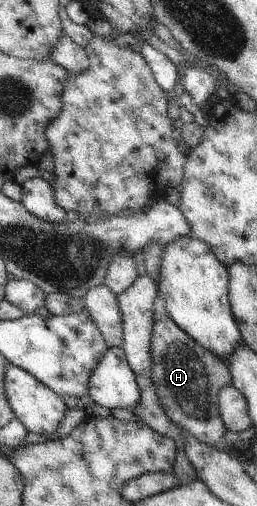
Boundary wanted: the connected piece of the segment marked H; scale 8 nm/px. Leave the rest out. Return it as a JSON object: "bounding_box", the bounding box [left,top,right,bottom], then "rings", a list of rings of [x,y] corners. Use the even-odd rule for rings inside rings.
{"bounding_box":[148,299,232,446],"rings":[[[162,299],[154,302],[154,326],[152,330],[152,368],[148,374],[155,384],[158,400],[165,414],[181,427],[186,434],[208,445],[222,446],[226,444],[226,428],[220,418],[218,394],[224,386],[232,385],[232,376],[228,365],[214,352],[194,344],[194,340],[176,326],[168,316]]]}

